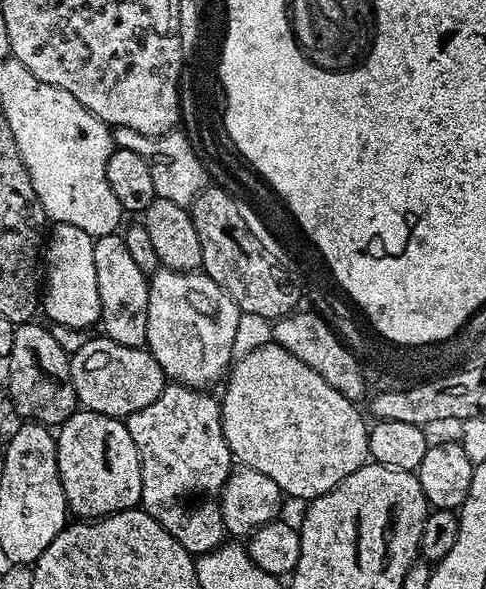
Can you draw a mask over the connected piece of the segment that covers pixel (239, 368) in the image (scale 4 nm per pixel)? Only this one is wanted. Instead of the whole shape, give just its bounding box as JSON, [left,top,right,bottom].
[221,342,368,502]

